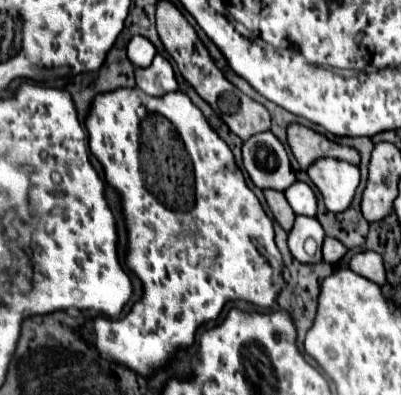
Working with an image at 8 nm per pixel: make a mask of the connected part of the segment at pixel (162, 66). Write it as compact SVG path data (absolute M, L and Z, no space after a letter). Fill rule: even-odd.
M156 56L148 68L136 68L136 86L148 96L162 96L178 90L174 70L164 56Z

